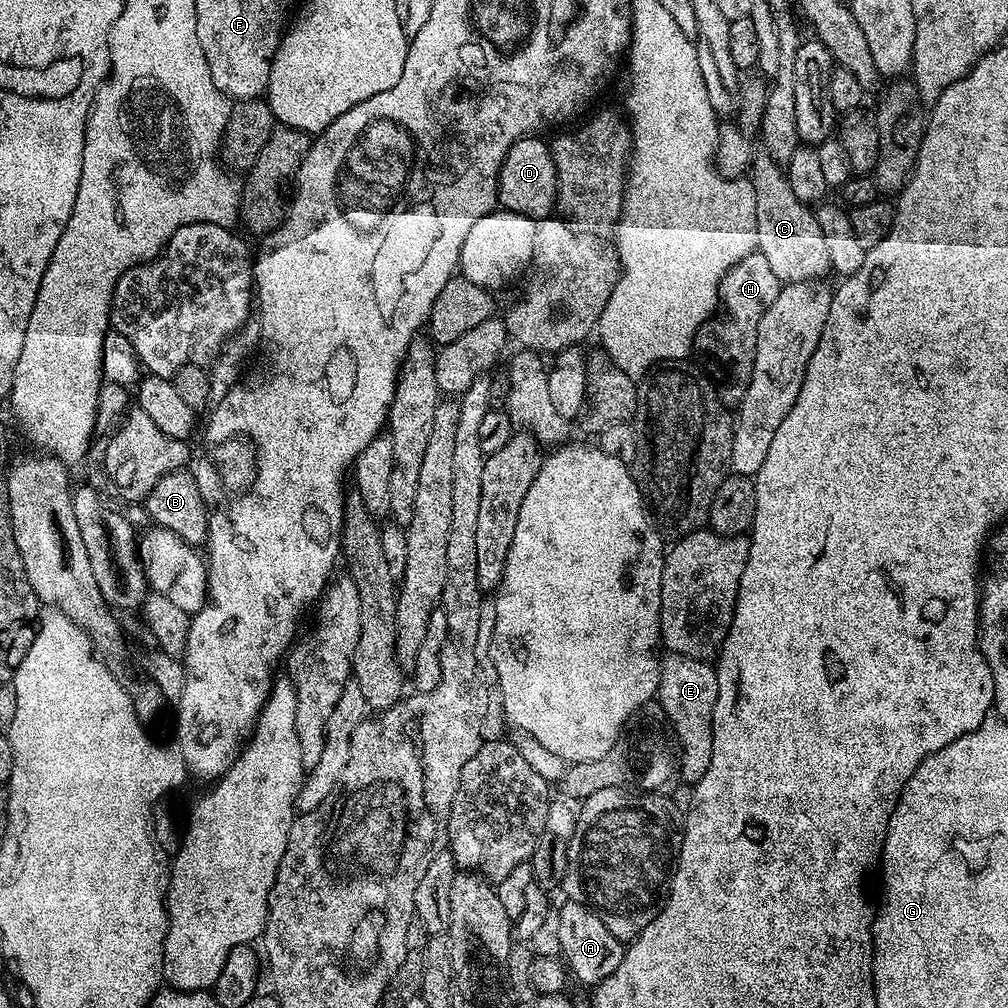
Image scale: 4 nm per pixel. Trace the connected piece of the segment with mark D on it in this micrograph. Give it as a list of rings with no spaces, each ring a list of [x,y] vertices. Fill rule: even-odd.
[[[539,135],[523,136],[510,146],[506,158],[500,167],[500,176],[496,179],[498,200],[507,211],[522,214],[534,221],[547,220],[557,207],[556,167],[552,149],[540,141]]]

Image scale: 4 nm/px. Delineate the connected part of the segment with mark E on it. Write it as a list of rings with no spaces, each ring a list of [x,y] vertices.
[[[675,654],[665,655],[660,662],[660,685],[656,696],[658,701],[660,700],[659,711],[666,717],[674,736],[676,731],[676,736],[680,739],[678,776],[681,776],[688,786],[694,786],[710,767],[712,715],[714,702],[718,698],[718,678],[715,667],[707,660],[695,660],[689,656]]]

